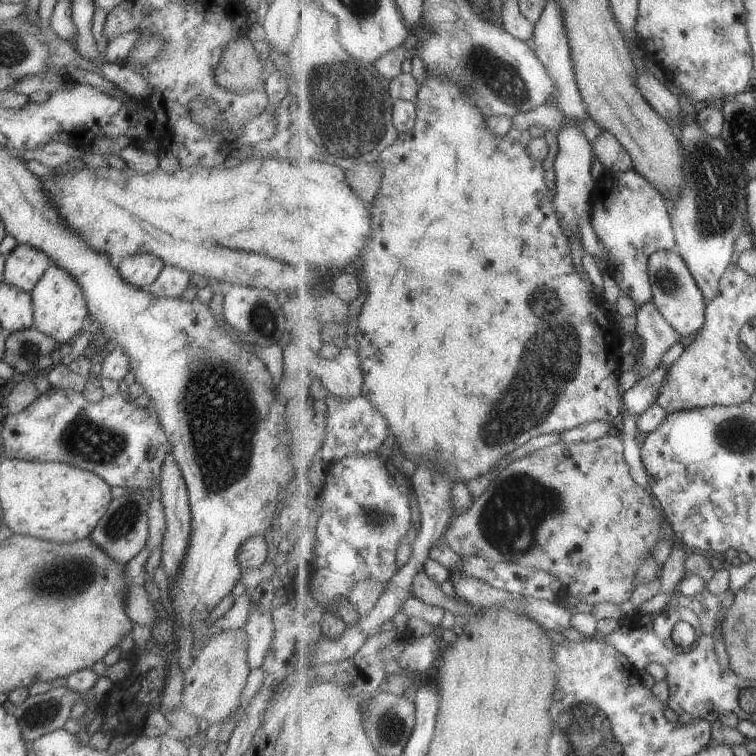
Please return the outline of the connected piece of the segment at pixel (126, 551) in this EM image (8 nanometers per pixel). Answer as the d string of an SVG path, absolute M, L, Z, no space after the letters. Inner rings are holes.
M133 489L125 490L120 497L111 499L107 510L101 515L87 537L89 542L107 554L111 560L124 566L145 546L148 535L146 515L148 501L147 494Z

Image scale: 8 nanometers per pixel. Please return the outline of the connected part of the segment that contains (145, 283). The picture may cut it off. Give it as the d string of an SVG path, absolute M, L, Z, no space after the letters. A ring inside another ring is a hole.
M148 254L124 256L116 266L119 278L138 289L147 287L159 276L164 267L160 258Z

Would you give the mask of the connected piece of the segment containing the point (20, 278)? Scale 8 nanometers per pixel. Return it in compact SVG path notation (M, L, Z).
M25 242L17 243L5 256L4 281L30 293L50 261L38 248L33 248Z

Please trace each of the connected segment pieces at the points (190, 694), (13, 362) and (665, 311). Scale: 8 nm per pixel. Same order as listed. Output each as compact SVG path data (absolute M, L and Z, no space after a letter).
M243 629L210 632L200 651L193 653L193 662L182 675L182 705L188 713L197 719L204 718L211 724L229 716L241 706L239 696L250 671L246 661L247 645Z
M33 324L25 330L7 333L2 361L9 364L14 372L23 374L31 369L35 370L33 363L39 356L56 354L57 347L57 342L39 332Z
M676 250L657 251L647 263L647 274L651 280L654 297L653 302L659 312L682 334L694 338L699 334L706 321L708 299L698 285L688 263Z

